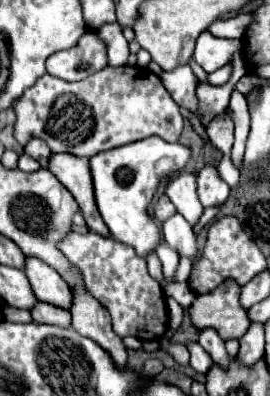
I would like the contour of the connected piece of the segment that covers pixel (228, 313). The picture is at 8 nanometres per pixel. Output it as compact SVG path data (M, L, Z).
M233 280L223 282L209 294L197 294L189 306L191 324L201 332L203 328L215 328L223 340L239 340L247 328L247 310L239 304L241 286Z

